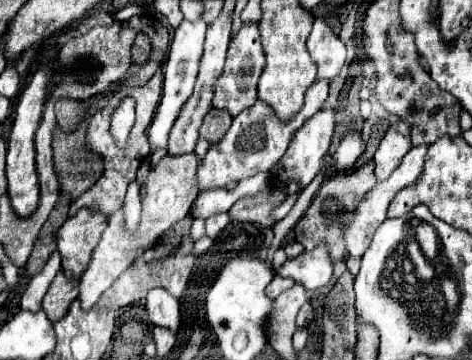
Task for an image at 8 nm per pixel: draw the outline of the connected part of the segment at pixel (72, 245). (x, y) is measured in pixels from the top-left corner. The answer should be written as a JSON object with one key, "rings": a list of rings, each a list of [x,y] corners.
{"rings":[[[79,210],[57,232],[57,250],[63,256],[63,272],[67,278],[79,278],[85,270],[91,250],[99,244],[107,218],[89,210]]]}

